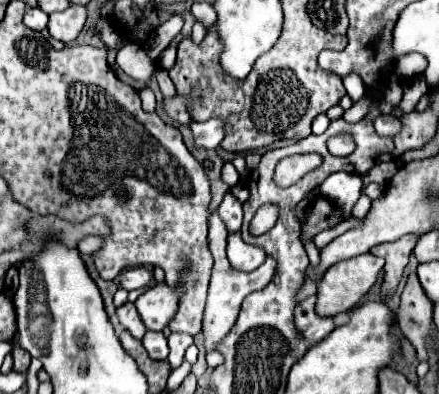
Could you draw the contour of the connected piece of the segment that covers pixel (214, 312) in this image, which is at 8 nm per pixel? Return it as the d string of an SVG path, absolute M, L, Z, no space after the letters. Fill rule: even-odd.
M213 212L209 216L209 250L215 258L215 266L213 266L213 276L211 276L211 284L209 284L209 298L207 298L207 306L205 306L205 318L203 318L203 334L205 334L205 348L207 350L215 350L215 344L231 330L231 326L235 324L235 318L239 314L243 298L259 288L265 288L277 270L277 260L273 256L267 256L267 260L253 272L237 272L235 268L231 268L231 264L225 256L227 234L229 232L223 226L223 220L219 218L217 212Z

